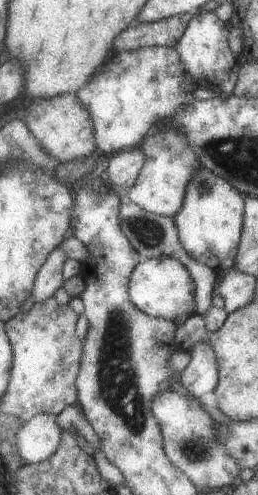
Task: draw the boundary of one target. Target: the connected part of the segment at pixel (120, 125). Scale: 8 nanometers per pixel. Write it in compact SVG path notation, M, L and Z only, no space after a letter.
M154 46L119 52L119 55L106 64L105 68L89 81L89 84L80 88L75 94L91 113L96 128L98 148L105 154L114 156L121 151L141 147L147 139L147 132L155 124L167 118L173 119L183 107L193 104L195 102L193 92L199 85L198 80L187 70L177 46Z

